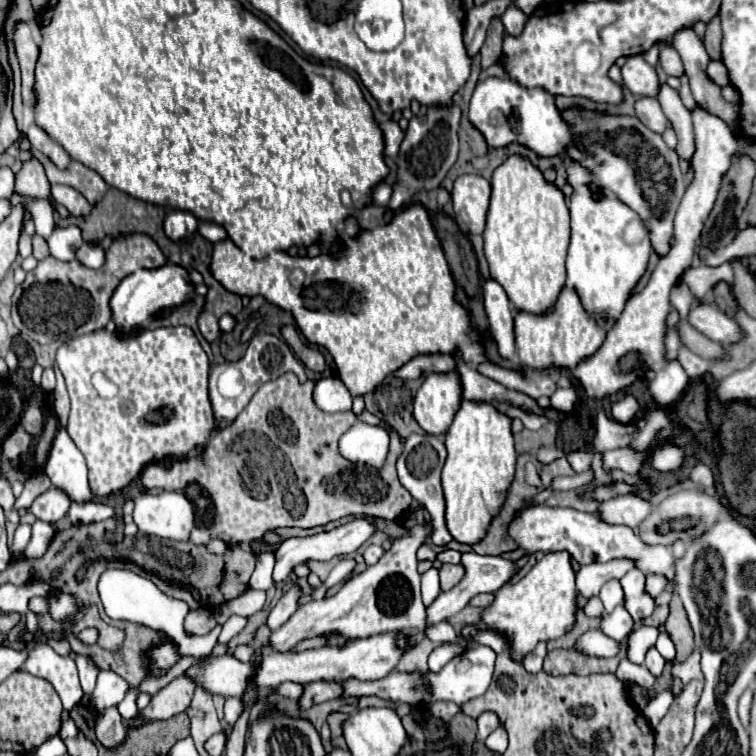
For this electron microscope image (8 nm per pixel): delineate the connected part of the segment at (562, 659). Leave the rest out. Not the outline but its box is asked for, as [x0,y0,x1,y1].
[544,649,622,675]

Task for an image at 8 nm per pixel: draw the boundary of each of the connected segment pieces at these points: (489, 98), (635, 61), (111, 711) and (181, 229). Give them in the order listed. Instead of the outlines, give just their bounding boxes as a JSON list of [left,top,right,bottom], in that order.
[[470,77,572,155],[620,55,658,97],[96,707,126,747],[164,211,198,241]]

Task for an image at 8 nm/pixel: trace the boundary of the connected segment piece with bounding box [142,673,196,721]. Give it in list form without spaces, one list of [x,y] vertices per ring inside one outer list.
[[[182,673],[154,695],[150,705],[142,711],[142,715],[148,721],[170,719],[172,715],[186,711],[186,707],[192,701],[194,689],[196,689],[196,685],[192,685],[192,681],[188,681],[188,677],[184,677],[184,673]]]

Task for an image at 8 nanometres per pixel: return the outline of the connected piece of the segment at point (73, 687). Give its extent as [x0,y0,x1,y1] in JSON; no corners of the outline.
[20,643,84,711]

